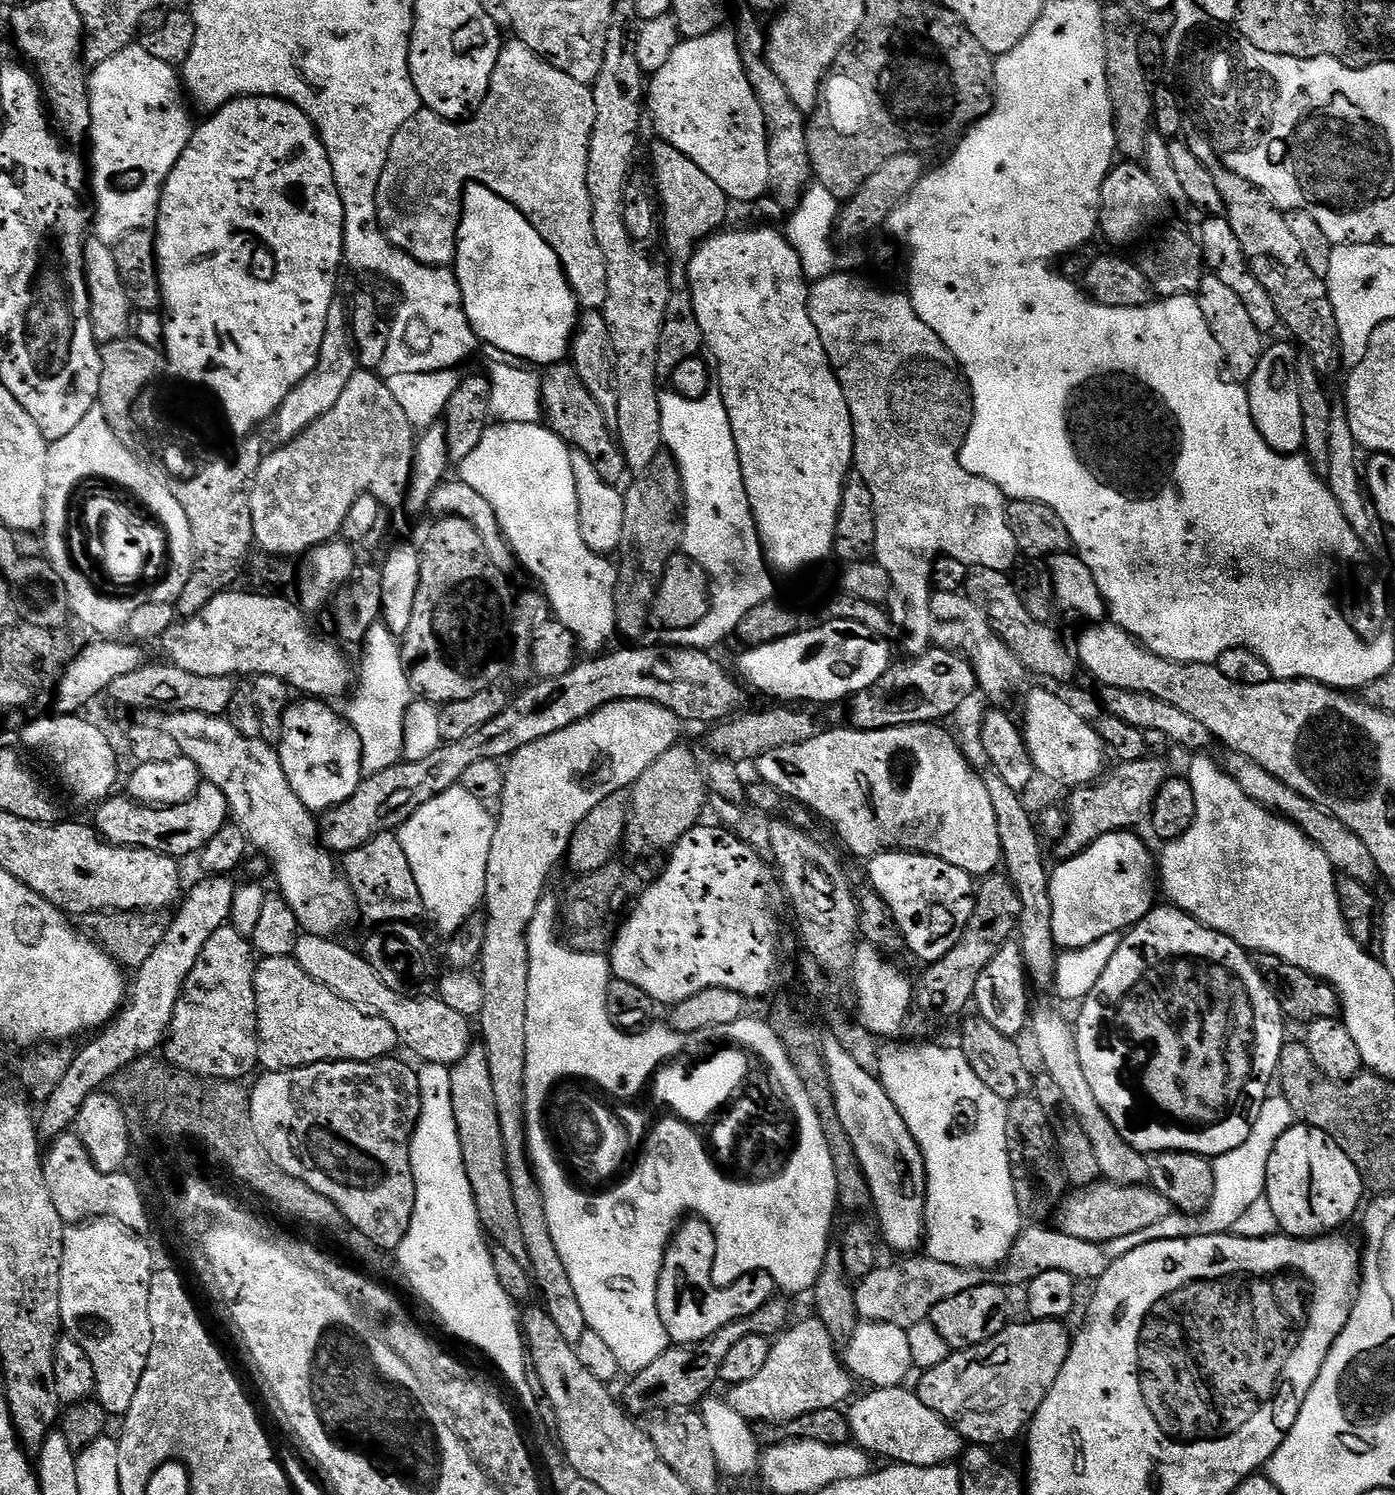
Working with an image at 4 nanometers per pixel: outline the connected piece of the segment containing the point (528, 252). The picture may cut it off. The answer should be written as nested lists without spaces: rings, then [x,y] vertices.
[[[467,184],[464,187],[454,271],[462,294],[464,313],[477,341],[484,343],[485,340],[490,347],[520,360],[516,362],[527,362],[529,365],[559,364],[569,355],[578,327],[578,305],[558,254],[554,254],[546,238],[530,226],[530,222],[513,204],[481,184]]]

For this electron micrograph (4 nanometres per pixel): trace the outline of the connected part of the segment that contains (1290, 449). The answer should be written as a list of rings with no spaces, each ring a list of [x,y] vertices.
[[[1291,343],[1265,347],[1254,374],[1247,382],[1248,405],[1258,434],[1276,452],[1296,454],[1303,449],[1302,402],[1298,398],[1298,386],[1292,360]]]

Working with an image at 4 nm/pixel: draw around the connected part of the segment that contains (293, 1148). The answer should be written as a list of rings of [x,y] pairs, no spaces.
[[[396,1059],[333,1060],[322,1064],[311,1064],[305,1068],[292,1068],[288,1072],[265,1071],[264,1077],[256,1085],[251,1085],[248,1098],[248,1117],[252,1120],[255,1141],[270,1157],[272,1165],[281,1168],[286,1174],[290,1174],[290,1178],[298,1178],[298,1182],[306,1182],[306,1186],[310,1186],[310,1190],[318,1190],[318,1194],[322,1194],[322,1198],[330,1198],[330,1202],[334,1202],[334,1206],[338,1206],[338,1210],[348,1219],[351,1227],[366,1234],[366,1238],[370,1238],[370,1242],[374,1242],[379,1248],[385,1250],[399,1249],[402,1238],[408,1232],[416,1201],[416,1187],[410,1166],[408,1145],[420,1117],[420,1087],[416,1077],[417,1069]]]

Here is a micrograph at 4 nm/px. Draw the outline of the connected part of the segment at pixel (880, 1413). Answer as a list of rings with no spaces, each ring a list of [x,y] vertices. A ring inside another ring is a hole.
[[[904,1386],[899,1388],[877,1388],[868,1390],[868,1393],[861,1400],[856,1398],[851,1401],[846,1415],[848,1417],[848,1430],[856,1447],[863,1448],[865,1452],[876,1458],[885,1456],[885,1461],[888,1462],[913,1464],[923,1468],[933,1468],[939,1464],[959,1461],[966,1447],[964,1437],[956,1431],[953,1425],[943,1420],[938,1413],[930,1410],[930,1406],[922,1403],[915,1391],[908,1389],[907,1392],[906,1389],[907,1387]]]

